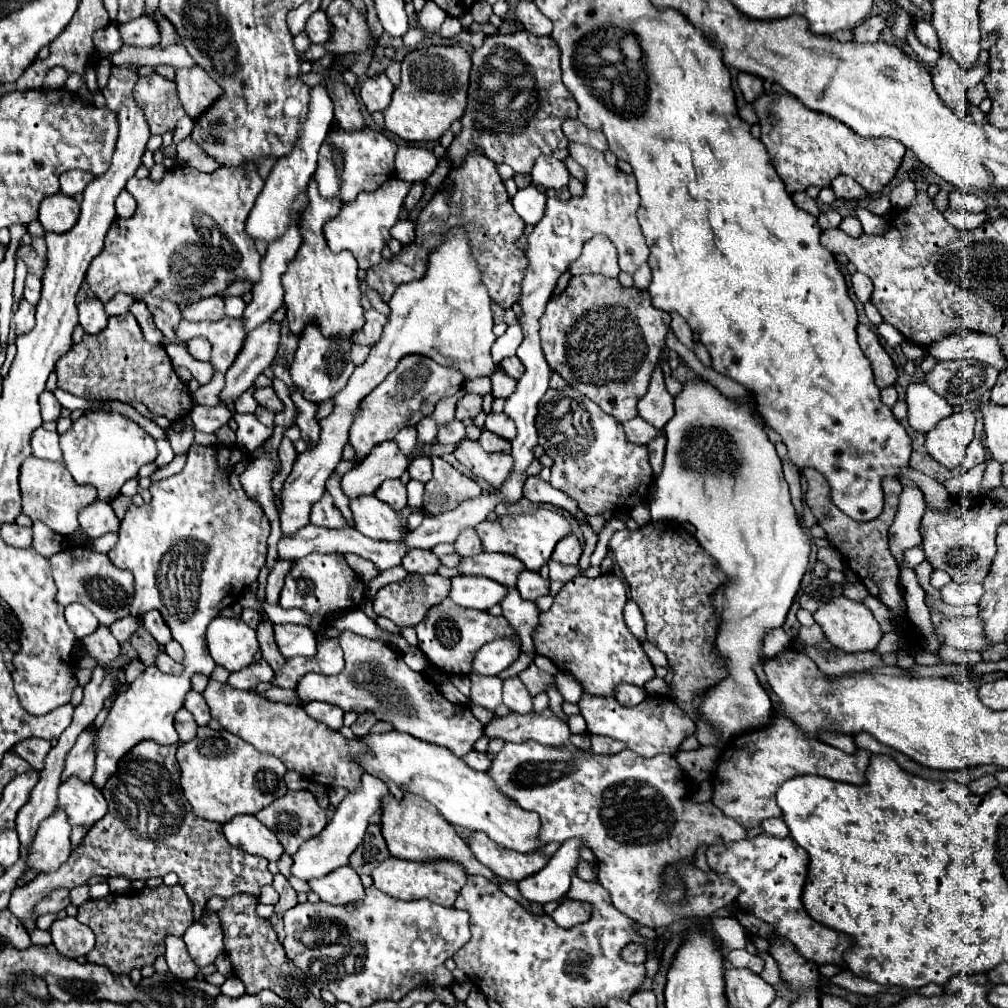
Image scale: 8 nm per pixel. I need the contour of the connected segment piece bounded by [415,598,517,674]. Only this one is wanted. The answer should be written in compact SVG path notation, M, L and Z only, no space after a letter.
M445 598L441 604L437 604L421 624L415 626L417 638L419 638L419 650L427 656L427 660L447 674L469 674L471 662L475 652L497 638L515 638L517 632L511 628L511 624L505 620L505 616L491 616L489 612L481 610L469 610L453 604L449 598Z

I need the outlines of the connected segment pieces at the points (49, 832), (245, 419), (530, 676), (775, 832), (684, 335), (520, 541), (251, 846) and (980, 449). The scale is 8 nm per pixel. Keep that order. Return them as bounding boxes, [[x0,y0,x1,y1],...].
[[29,808,71,872],[234,410,274,453],[519,664,555,696],[761,818,789,838],[671,314,693,350],[475,508,571,572],[223,814,283,862],[961,440,985,470]]

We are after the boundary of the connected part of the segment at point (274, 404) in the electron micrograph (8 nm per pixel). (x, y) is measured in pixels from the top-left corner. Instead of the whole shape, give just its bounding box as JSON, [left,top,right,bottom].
[253,388,283,412]

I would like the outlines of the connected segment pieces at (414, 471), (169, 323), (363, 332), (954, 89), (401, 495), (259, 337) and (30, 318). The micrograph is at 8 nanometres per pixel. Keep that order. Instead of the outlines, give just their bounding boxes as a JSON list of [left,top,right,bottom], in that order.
[[409,456,431,484],[137,294,181,344],[353,308,387,346],[933,56,965,108],[375,480,407,510],[219,322,279,404],[13,298,35,334]]

